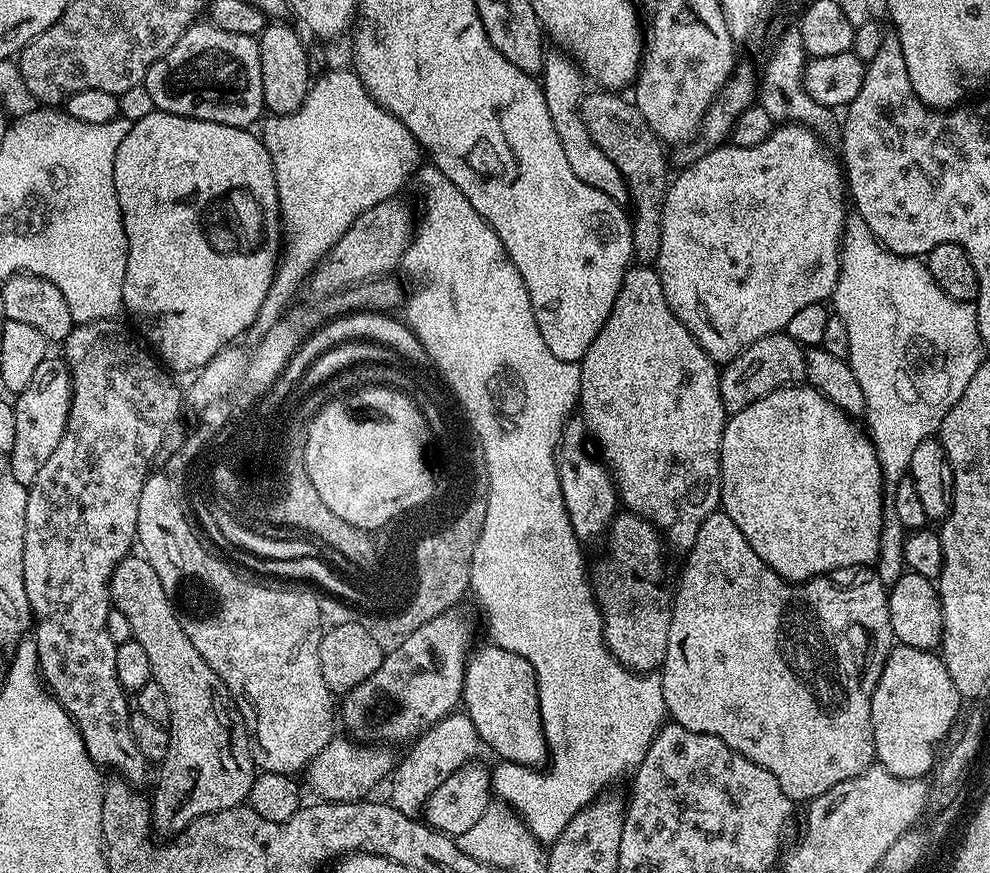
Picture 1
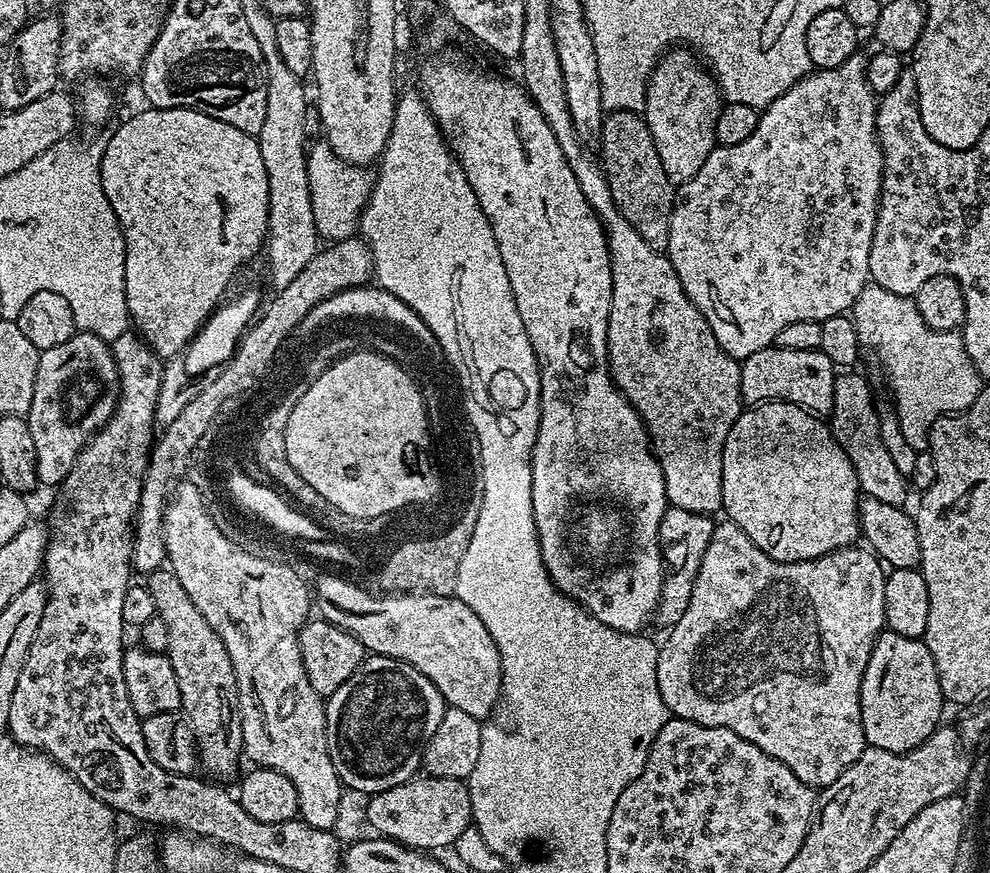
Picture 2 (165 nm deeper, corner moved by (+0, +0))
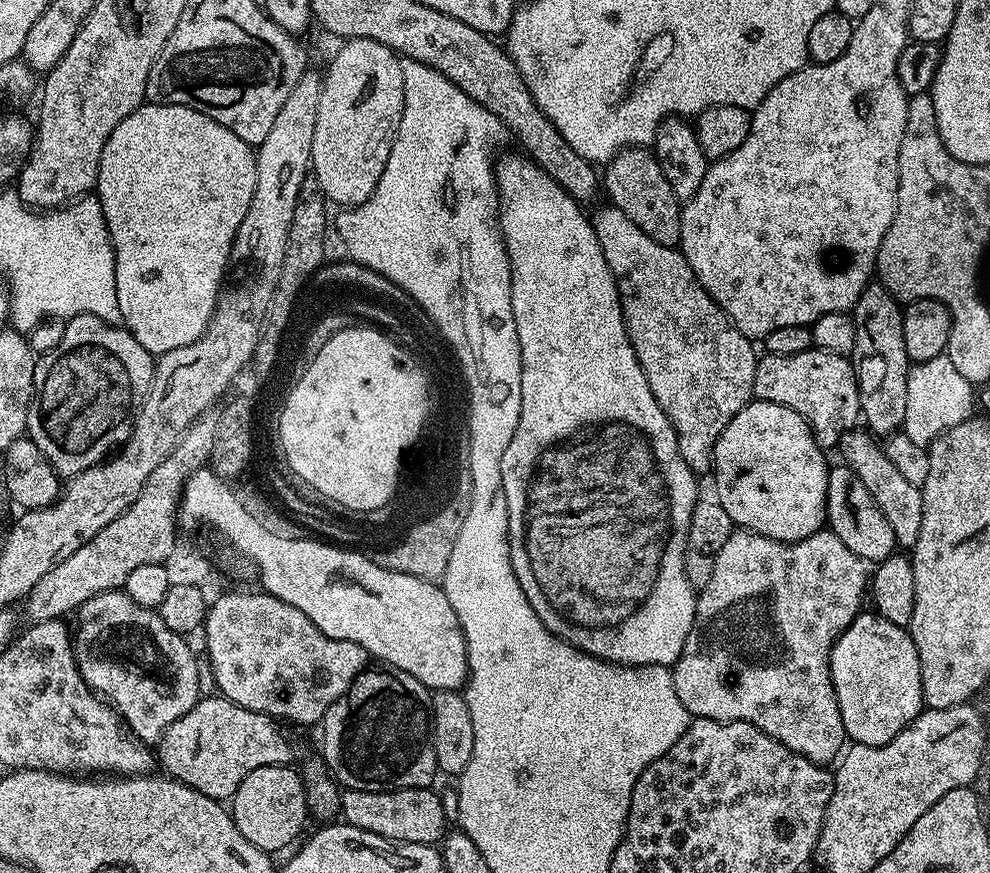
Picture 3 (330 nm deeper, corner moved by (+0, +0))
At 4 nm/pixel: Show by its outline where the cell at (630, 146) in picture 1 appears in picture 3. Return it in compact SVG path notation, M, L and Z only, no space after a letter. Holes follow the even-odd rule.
M644 146L621 150L603 169L602 188L605 193L608 191L614 207L622 210L646 238L654 238L654 242L667 248L679 245L682 204L676 199L674 190L670 190L670 182L666 182L666 174L662 174L662 166L658 166L655 151Z

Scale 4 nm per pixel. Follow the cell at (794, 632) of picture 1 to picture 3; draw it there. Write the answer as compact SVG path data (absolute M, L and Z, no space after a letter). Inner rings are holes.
M733 530L730 538L726 538L726 542L722 545L722 550L718 550L718 554L714 558L714 571L710 573L710 582L706 582L704 588L699 589L696 598L696 617L694 618L694 626L690 630L690 634L686 638L686 646L682 646L682 654L676 659L675 664L671 665L672 677L674 678L674 690L678 690L678 699L682 701L682 706L686 706L689 717L699 718L702 720L723 720L725 722L730 720L741 720L742 722L750 722L754 726L758 726L758 730L762 730L766 734L770 734L770 738L774 738L782 746L786 746L794 754L802 754L802 758L806 758L812 764L823 764L825 766L831 765L831 760L835 761L841 755L842 749L846 744L846 737L844 735L844 727L842 726L842 714L838 710L838 702L834 694L834 686L830 678L830 670L828 669L828 659L832 653L834 642L844 633L846 626L850 626L850 622L856 616L860 615L862 605L860 603L866 600L866 589L870 584L870 576L866 571L865 561L858 558L858 554L854 554L854 550L850 550L844 543L842 538L838 538L831 530L821 530L810 534L810 538L802 538L793 544L783 544L780 540L771 540L757 532L750 532L747 530Z

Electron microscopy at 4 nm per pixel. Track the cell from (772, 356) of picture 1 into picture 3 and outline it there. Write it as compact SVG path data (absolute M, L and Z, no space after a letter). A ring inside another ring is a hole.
M811 347L802 354L761 355L754 370L753 397L766 402L778 402L786 406L806 421L812 429L812 437L825 450L835 449L840 439L857 427L860 415L858 382L849 357L823 352Z

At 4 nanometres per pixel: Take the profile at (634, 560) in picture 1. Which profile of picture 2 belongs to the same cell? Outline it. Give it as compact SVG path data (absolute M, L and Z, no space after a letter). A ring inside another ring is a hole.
M669 507L660 523L660 555L664 558L666 571L660 600L656 603L655 623L671 626L686 614L686 606L690 600L694 578L698 574L698 566L702 562L702 554L706 554L706 546L710 544L710 534L714 527L711 515Z

